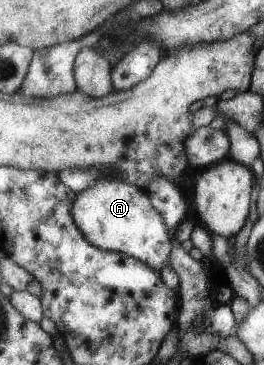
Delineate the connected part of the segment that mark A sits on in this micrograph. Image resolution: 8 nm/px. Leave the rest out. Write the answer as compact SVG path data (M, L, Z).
M101 177L77 193L74 217L89 242L100 249L138 258L161 272L170 260L174 246L166 219L153 206L149 193L134 184Z

